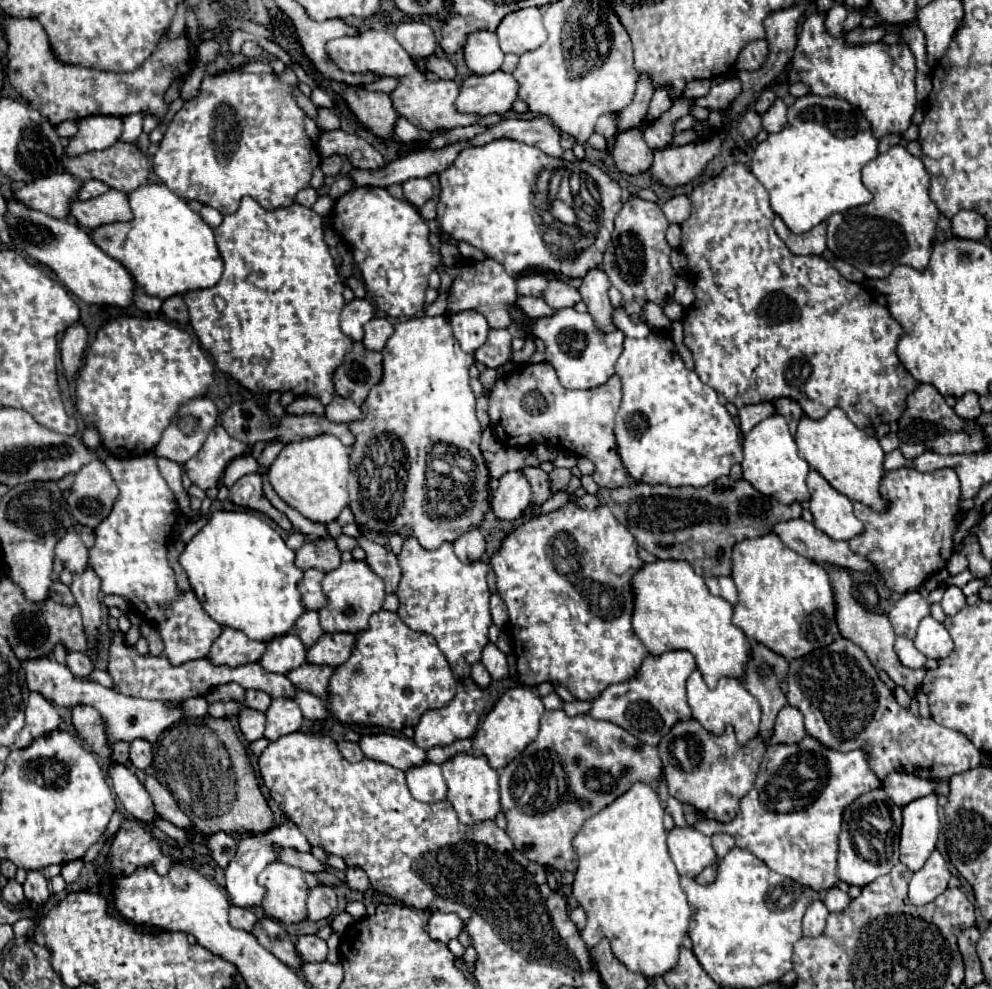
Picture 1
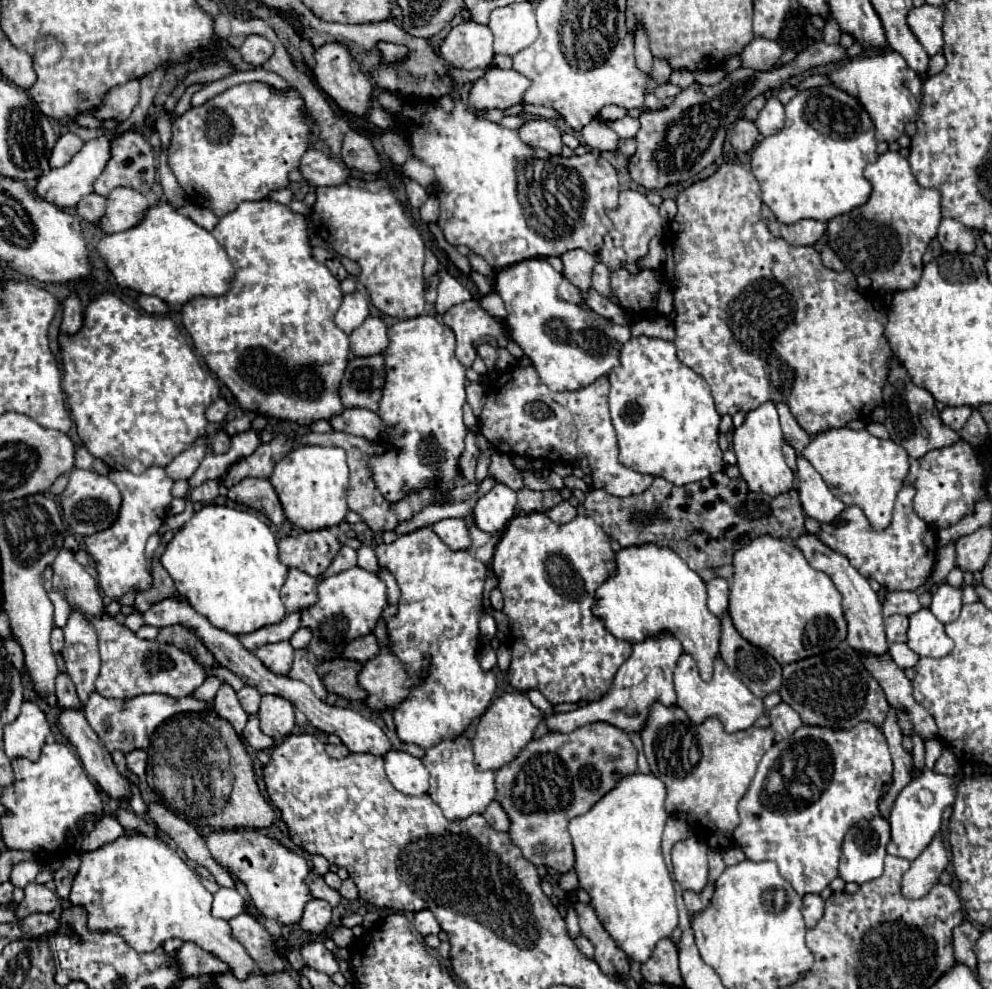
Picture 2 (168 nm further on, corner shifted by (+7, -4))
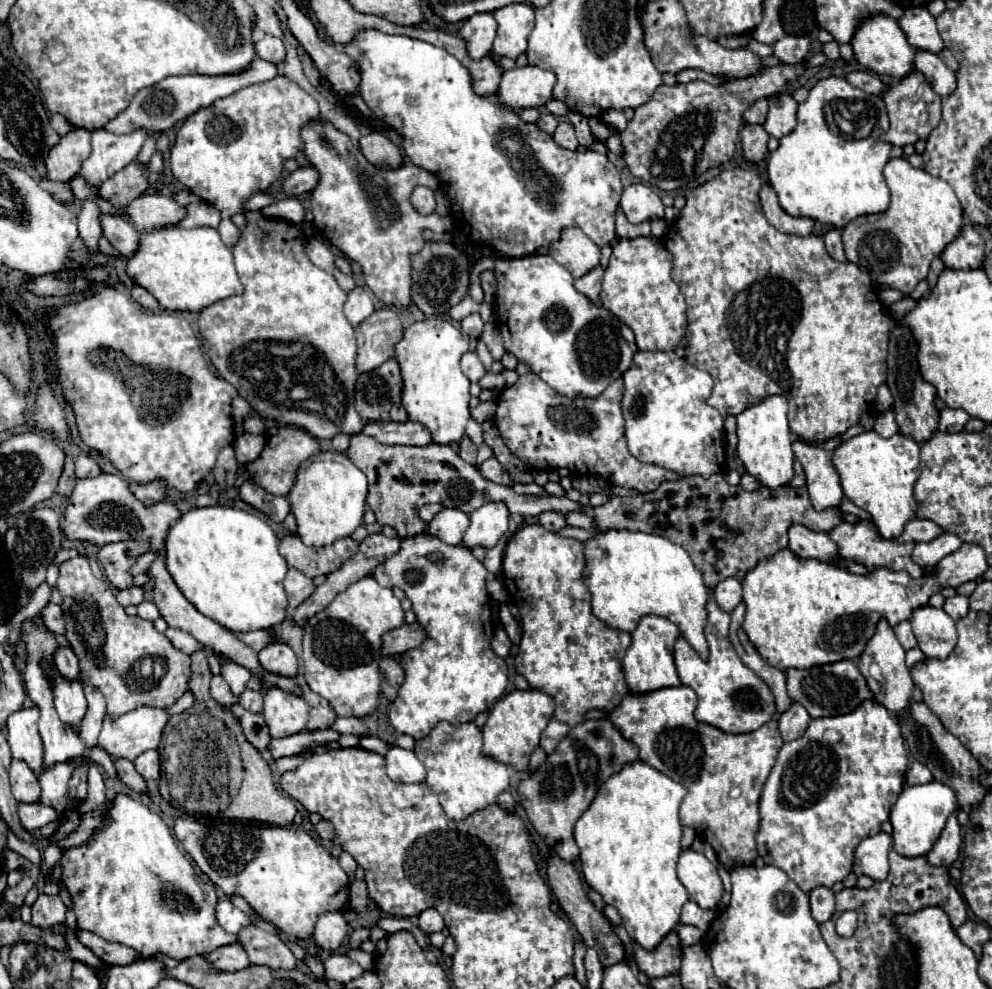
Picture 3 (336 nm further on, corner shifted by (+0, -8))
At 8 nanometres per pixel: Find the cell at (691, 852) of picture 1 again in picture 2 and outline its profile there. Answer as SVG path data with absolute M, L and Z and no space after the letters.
M696 837L678 841L672 847L674 877L682 885L682 889L702 891L702 887L708 883L706 853L708 853L708 845Z

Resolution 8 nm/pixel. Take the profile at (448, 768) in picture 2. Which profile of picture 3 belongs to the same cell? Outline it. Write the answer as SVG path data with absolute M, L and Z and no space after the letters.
M441 721L431 729L427 737L415 741L413 751L427 769L425 785L439 797L449 819L467 819L473 811L479 811L481 807L495 803L497 795L509 789L507 765L485 755L481 747L483 735L473 721L457 727L449 721Z

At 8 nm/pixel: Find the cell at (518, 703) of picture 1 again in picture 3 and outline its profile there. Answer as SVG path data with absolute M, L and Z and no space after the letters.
M515 689L503 695L491 709L489 719L483 727L483 753L505 765L511 765L515 771L525 773L529 767L529 757L533 749L539 745L539 737L547 727L553 709L555 709L553 699L539 689L527 689L527 691Z

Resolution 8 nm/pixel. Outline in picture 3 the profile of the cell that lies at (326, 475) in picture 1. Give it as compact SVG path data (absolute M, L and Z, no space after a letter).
M327 451L305 461L299 467L293 489L287 495L291 511L297 519L299 539L311 547L323 547L341 537L349 537L363 523L365 497L367 477L345 453Z

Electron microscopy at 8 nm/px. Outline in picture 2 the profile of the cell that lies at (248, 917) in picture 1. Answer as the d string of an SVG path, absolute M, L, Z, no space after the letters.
M240 913L228 923L232 927L232 935L246 947L250 957L264 973L280 973L286 969L286 961L276 949L272 935L254 917L250 917L248 913Z

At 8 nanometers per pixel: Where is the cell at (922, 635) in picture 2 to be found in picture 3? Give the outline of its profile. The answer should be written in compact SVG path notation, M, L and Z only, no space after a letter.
M931 605L915 609L911 615L911 627L919 649L927 657L945 659L957 645L955 621L943 609Z

